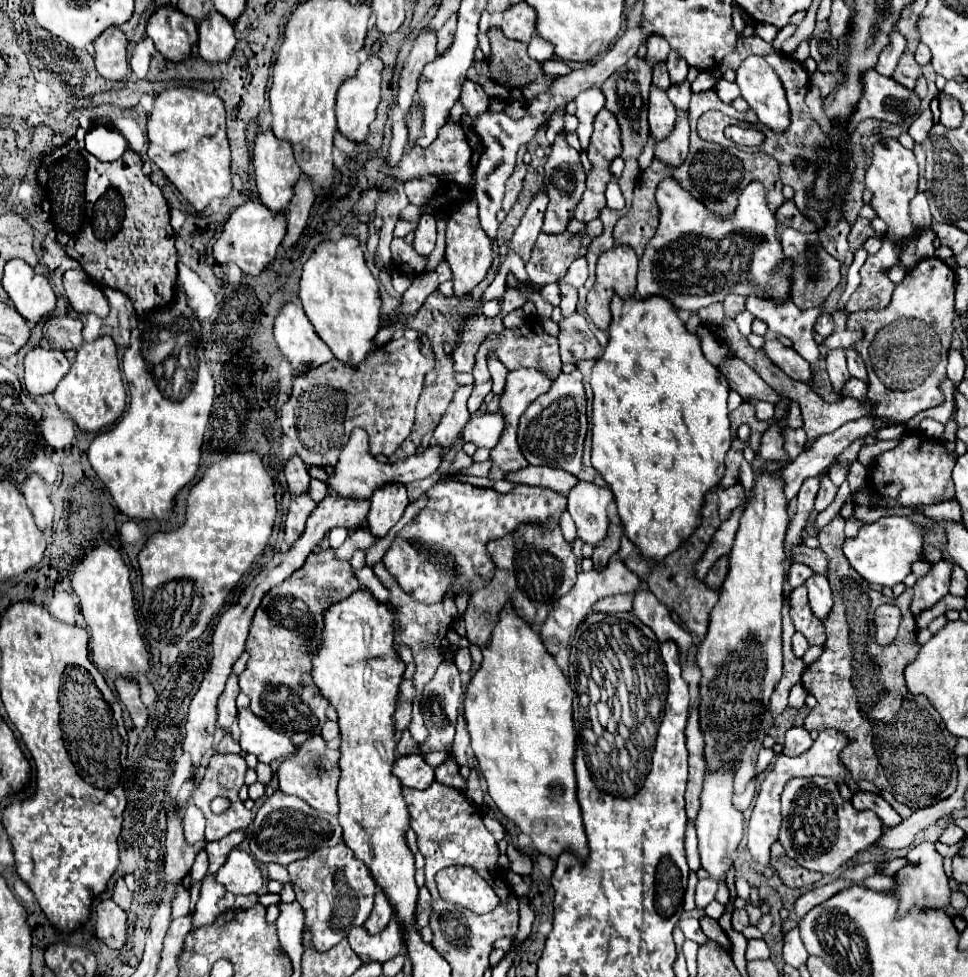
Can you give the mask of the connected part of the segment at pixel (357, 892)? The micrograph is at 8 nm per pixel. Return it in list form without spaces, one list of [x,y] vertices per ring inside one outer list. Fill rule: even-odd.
[[[339,842],[331,848],[319,848],[303,860],[295,860],[287,866],[291,876],[291,886],[297,894],[297,902],[305,912],[305,932],[311,932],[311,946],[317,952],[325,952],[343,938],[355,926],[363,926],[375,896],[375,880],[363,862],[359,862],[353,852]],[[317,896],[327,898],[327,914],[317,914]]]

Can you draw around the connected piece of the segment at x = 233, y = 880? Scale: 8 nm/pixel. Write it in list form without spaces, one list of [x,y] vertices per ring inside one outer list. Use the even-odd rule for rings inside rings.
[[[233,850],[227,856],[227,862],[217,872],[219,882],[231,894],[253,894],[263,886],[263,876],[255,860],[245,850]]]

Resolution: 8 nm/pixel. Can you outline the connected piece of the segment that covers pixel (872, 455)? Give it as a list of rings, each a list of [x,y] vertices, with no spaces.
[[[903,435],[893,440],[880,441],[873,445],[865,445],[859,453],[858,461],[864,466],[869,465],[873,463],[872,461],[880,454],[895,448],[902,439]]]

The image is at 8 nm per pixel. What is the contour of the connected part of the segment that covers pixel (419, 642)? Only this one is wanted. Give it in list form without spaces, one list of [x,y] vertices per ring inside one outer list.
[[[377,562],[373,566],[373,572],[375,576],[381,580],[381,584],[391,592],[389,596],[389,606],[395,614],[395,624],[397,624],[397,640],[399,644],[405,644],[411,648],[413,652],[413,660],[415,660],[415,676],[413,676],[413,682],[415,682],[415,700],[413,700],[413,718],[411,718],[411,724],[407,726],[411,736],[417,740],[417,742],[423,742],[427,738],[427,728],[423,726],[423,718],[421,718],[421,712],[419,712],[419,700],[421,700],[421,694],[423,694],[423,686],[435,676],[435,670],[439,668],[439,664],[443,662],[441,654],[439,654],[439,648],[441,648],[441,640],[445,638],[447,630],[453,626],[453,620],[459,620],[457,616],[457,606],[455,606],[455,600],[453,596],[447,596],[443,598],[443,602],[439,604],[431,604],[431,606],[423,606],[419,602],[415,602],[409,594],[403,594],[401,586],[395,582],[395,578],[387,572],[385,564],[383,562]]]

